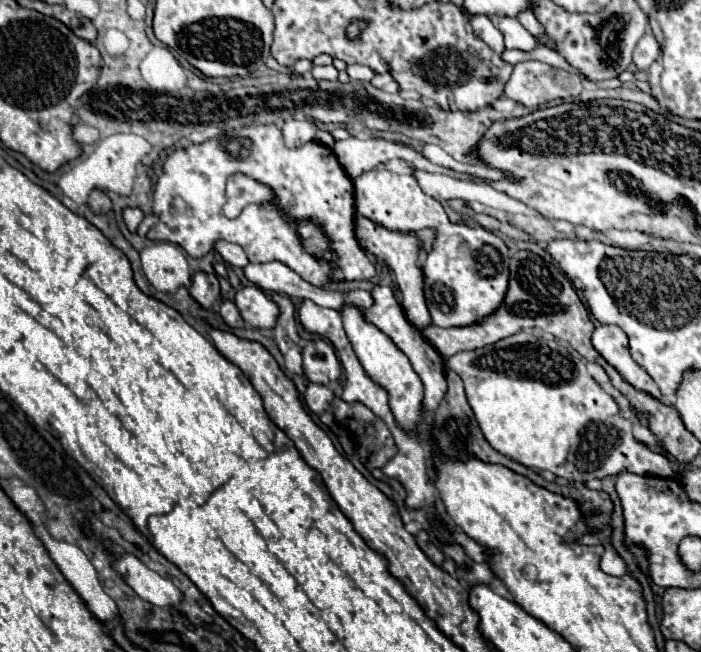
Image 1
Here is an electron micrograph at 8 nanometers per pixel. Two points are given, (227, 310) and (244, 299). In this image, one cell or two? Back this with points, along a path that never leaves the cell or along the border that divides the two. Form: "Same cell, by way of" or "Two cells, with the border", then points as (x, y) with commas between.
Two cells, with the border (232, 299), (235, 303), (235, 306), (237, 306), (237, 308), (239, 309), (239, 312), (241, 313), (243, 320), (245, 320), (247, 326)

